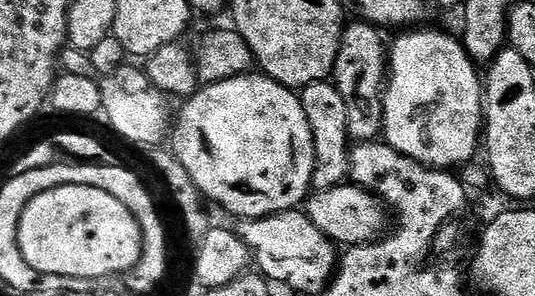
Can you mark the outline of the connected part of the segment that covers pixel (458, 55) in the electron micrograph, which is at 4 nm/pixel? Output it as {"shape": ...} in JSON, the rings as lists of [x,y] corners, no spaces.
{"shape":[[[408,30],[396,41],[391,41],[390,51],[388,53],[388,79],[384,90],[384,131],[383,139],[394,150],[398,150],[406,158],[417,160],[419,164],[425,164],[427,168],[438,168],[441,170],[456,170],[459,164],[468,164],[476,156],[476,148],[482,144],[482,129],[486,123],[484,118],[484,94],[482,87],[482,76],[478,71],[477,65],[468,56],[468,51],[464,49],[463,43],[452,36],[447,36],[444,32],[420,32],[424,30]]]}

